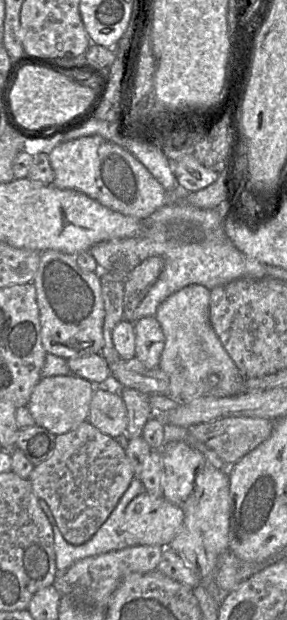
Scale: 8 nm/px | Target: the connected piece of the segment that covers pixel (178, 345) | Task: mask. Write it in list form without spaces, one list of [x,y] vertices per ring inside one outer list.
[[[191,284],[166,298],[155,315],[165,336],[159,368],[169,377],[167,396],[178,403],[190,402],[198,397],[230,397],[245,392],[245,378],[211,325],[209,304],[210,290]]]

